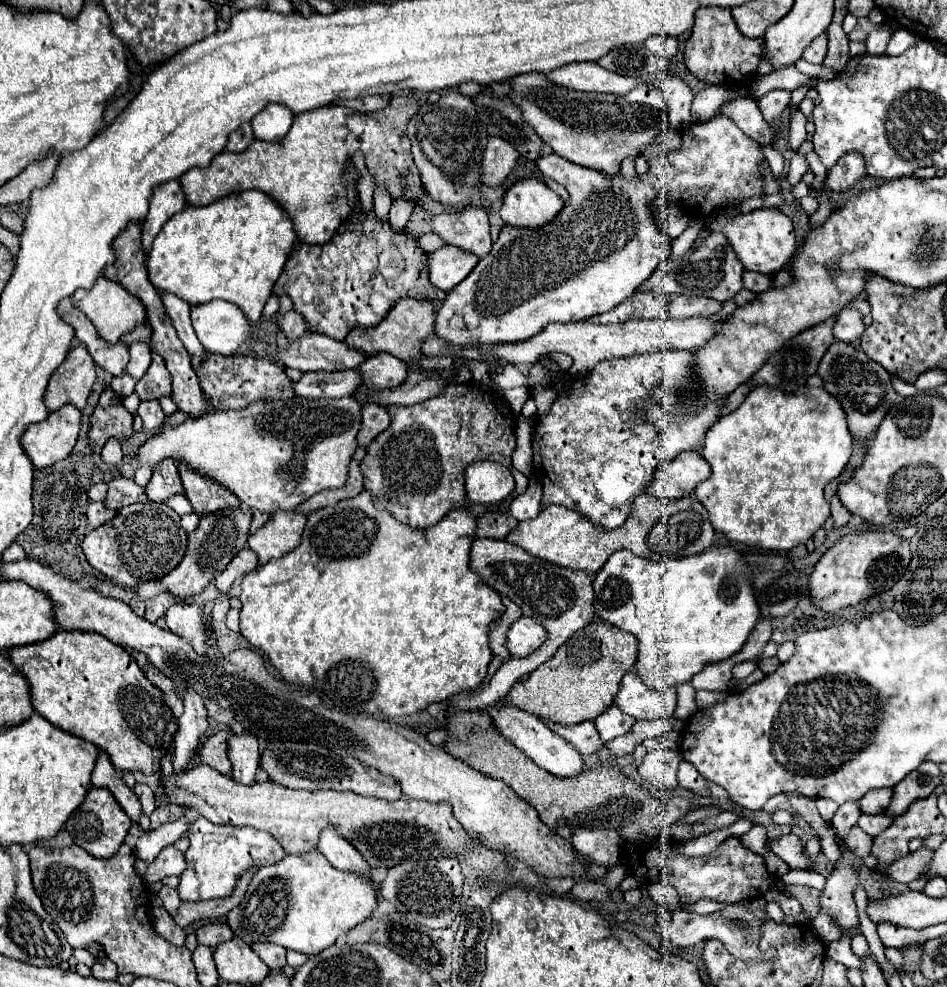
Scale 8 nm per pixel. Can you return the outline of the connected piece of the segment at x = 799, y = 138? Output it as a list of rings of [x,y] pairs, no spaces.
[[[795,112],[795,116],[791,116],[791,122],[789,122],[789,146],[795,152],[807,140],[805,126],[807,126],[807,118],[801,112]]]

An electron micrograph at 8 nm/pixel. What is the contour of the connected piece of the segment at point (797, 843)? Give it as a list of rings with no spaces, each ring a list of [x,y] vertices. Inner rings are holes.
[[[797,834],[779,836],[769,844],[769,848],[791,868],[805,868],[805,858],[799,858],[799,854],[803,856],[803,840]]]

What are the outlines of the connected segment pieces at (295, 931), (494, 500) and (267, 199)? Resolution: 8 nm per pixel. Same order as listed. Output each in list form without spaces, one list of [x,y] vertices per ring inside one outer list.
[[[303,852],[299,856],[285,856],[277,864],[261,866],[253,876],[243,902],[227,914],[227,924],[231,930],[247,944],[251,942],[273,942],[283,948],[291,948],[303,952],[307,956],[319,954],[327,946],[331,946],[339,934],[355,928],[365,922],[379,902],[379,884],[369,876],[359,876],[359,872],[343,872],[333,868],[327,858],[319,852]]]
[[[477,460],[465,470],[467,500],[475,504],[499,504],[515,490],[515,478],[509,468],[491,460]]]
[[[261,190],[229,194],[227,198],[215,200],[207,206],[187,206],[185,210],[181,210],[165,222],[161,234],[157,234],[153,242],[147,260],[149,280],[153,282],[153,286],[181,296],[191,306],[205,304],[215,298],[233,302],[253,322],[261,318],[263,306],[267,298],[273,294],[273,286],[279,280],[295,242],[297,232],[293,228],[293,222],[271,196],[267,196]]]

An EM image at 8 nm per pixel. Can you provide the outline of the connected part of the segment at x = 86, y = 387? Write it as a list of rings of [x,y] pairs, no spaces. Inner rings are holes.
[[[77,344],[67,360],[55,370],[47,386],[47,408],[59,410],[65,404],[73,404],[79,410],[87,406],[87,398],[97,380],[95,362],[83,344]]]

